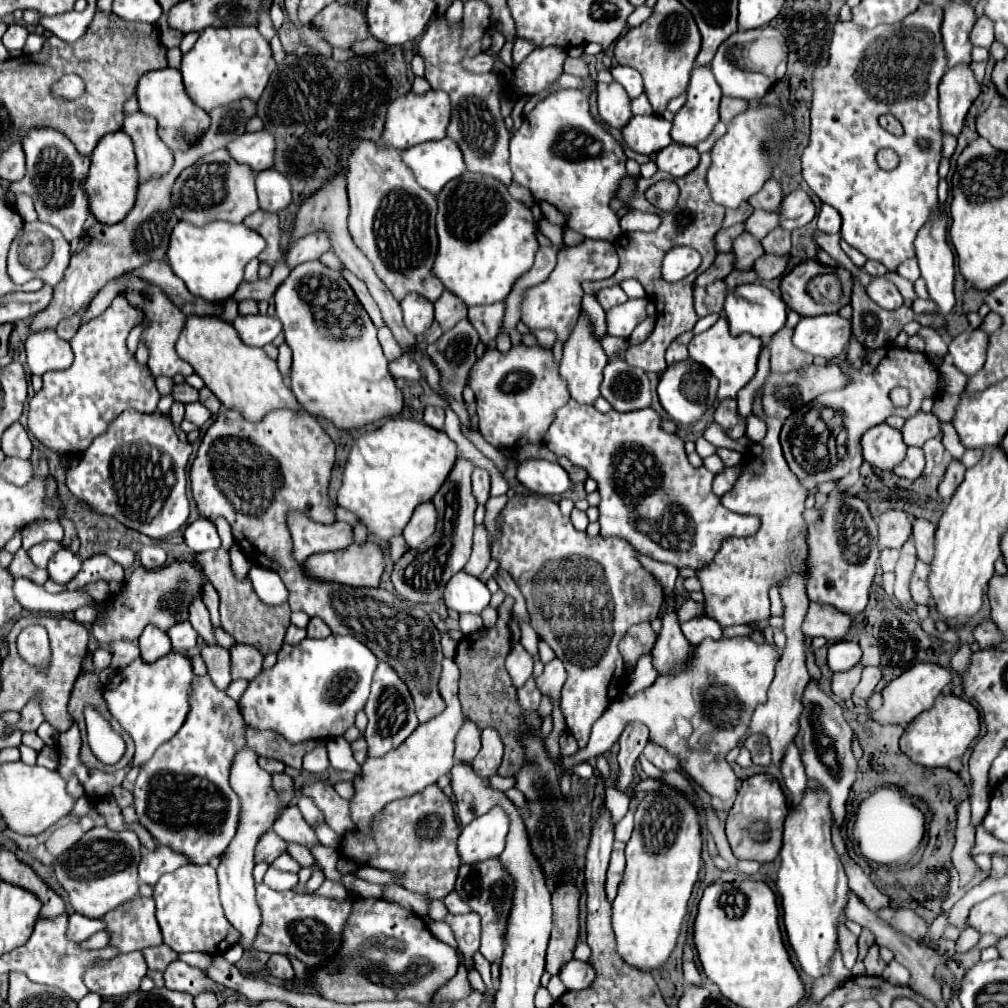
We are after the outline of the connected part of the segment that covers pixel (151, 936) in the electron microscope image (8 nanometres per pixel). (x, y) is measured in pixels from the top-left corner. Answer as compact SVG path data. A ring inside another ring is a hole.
M135 896L131 902L103 914L109 944L121 952L143 950L161 942L161 929L155 918L153 898Z

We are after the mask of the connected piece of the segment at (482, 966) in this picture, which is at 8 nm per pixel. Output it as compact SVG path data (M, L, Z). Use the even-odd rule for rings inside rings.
M477 952L475 956L473 956L473 960L475 960L475 968L479 970L479 974L483 976L483 980L485 980L485 984L487 984L487 988L489 988L489 992L485 994L485 998L487 1000L493 1000L493 994L495 994L495 986L493 986L493 982L491 982L491 972L489 972L489 962Z

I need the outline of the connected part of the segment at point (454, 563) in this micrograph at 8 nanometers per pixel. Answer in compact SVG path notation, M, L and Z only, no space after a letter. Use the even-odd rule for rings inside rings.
M459 458L457 464L453 466L449 478L441 486L441 490L435 494L433 504L437 508L437 528L427 542L423 542L419 548L413 548L405 552L403 558L397 560L391 582L395 590L401 594L401 598L409 602L439 602L443 598L445 584L449 578L463 570L471 556L471 536L473 536L473 512L475 512L475 498L471 494L471 472L473 466Z

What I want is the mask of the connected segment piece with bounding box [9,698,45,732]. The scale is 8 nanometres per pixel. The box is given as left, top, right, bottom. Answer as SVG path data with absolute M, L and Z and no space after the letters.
M31 698L31 702L23 708L21 712L21 720L17 726L9 726L9 732L13 730L23 730L23 732L31 732L31 730L37 730L39 724L43 722L43 712L41 712L41 704L37 698Z

